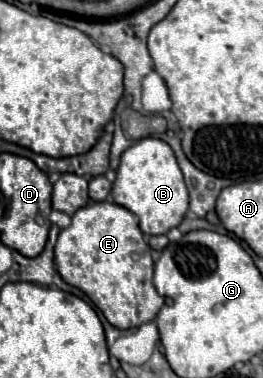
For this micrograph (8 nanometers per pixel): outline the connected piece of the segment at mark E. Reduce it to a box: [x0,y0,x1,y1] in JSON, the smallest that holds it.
[55,202,163,328]

